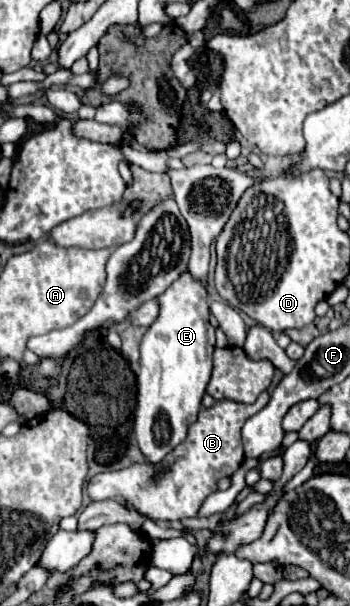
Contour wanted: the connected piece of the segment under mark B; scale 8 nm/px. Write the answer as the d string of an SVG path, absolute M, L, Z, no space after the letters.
M263 392L253 404L241 404L233 400L219 400L213 408L203 408L199 420L189 426L185 442L181 442L163 462L171 468L161 480L153 480L159 466L133 464L123 470L107 470L93 476L87 482L87 494L91 500L119 500L131 504L151 520L185 520L195 518L205 498L217 492L217 482L237 472L243 462L241 428L247 418L257 414L269 402L269 394Z

